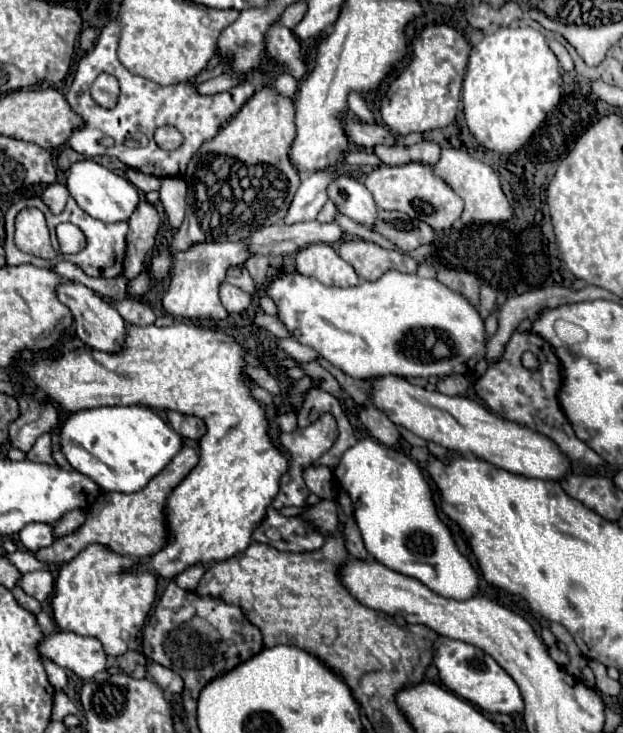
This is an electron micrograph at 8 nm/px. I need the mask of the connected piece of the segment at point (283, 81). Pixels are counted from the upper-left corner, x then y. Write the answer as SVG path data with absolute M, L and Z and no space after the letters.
M283 72L283 74L277 78L277 82L275 82L275 90L277 90L279 94L283 94L283 96L295 96L297 84L299 84L299 82L297 82L289 72Z

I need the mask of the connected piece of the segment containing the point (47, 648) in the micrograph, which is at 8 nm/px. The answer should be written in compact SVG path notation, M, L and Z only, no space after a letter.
M55 632L47 638L43 638L43 642L39 644L39 652L43 656L47 656L49 660L57 662L59 666L73 670L79 678L93 678L97 672L107 670L107 654L105 654L101 642L91 636L79 636L73 632Z

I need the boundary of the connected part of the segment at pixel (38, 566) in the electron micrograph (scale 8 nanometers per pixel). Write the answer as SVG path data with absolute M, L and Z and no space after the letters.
M13 552L9 554L9 560L25 574L25 572L33 572L33 570L49 570L49 566L41 560L35 558L35 554L29 552Z

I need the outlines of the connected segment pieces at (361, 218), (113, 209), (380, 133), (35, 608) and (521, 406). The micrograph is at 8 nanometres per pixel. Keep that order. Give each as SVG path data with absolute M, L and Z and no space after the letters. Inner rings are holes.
M337 178L329 186L329 198L335 202L337 210L347 218L373 228L377 222L377 204L371 192L363 186L363 182L353 178Z
M83 160L69 168L67 188L69 188L69 194L75 198L75 202L89 216L103 222L121 222L121 220L127 222L139 204L139 192L127 178L117 176L113 170L107 170L105 166L93 160Z
M347 118L347 134L351 134L351 142L363 148L373 148L377 144L383 146L397 146L395 134L391 134L387 128L371 126L365 122L357 122L355 118Z
M13 588L11 590L13 592L13 596L15 596L15 600L23 606L23 608L27 608L27 610L31 610L33 614L39 614L41 612L41 604L39 604L39 600L35 600L33 596L29 596L29 594L25 594L21 588Z
M515 332L511 336L511 342L507 344L503 360L487 368L487 372L475 384L475 390L495 414L503 414L503 418L511 418L511 422L523 422L525 426L531 426L531 430L539 430L541 434L547 434L553 442L559 442L559 446L563 446L563 454L567 454L573 462L587 464L587 466L601 466L603 458L571 432L571 424L559 406L561 382L563 382L561 364L551 344L545 342L535 332ZM527 350L531 350L539 358L541 362L539 372L531 372L523 368L521 356Z

